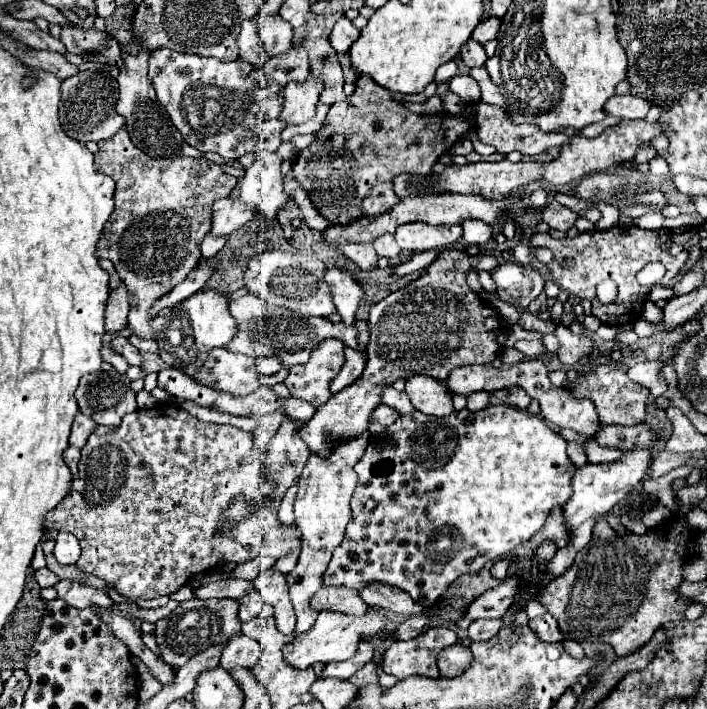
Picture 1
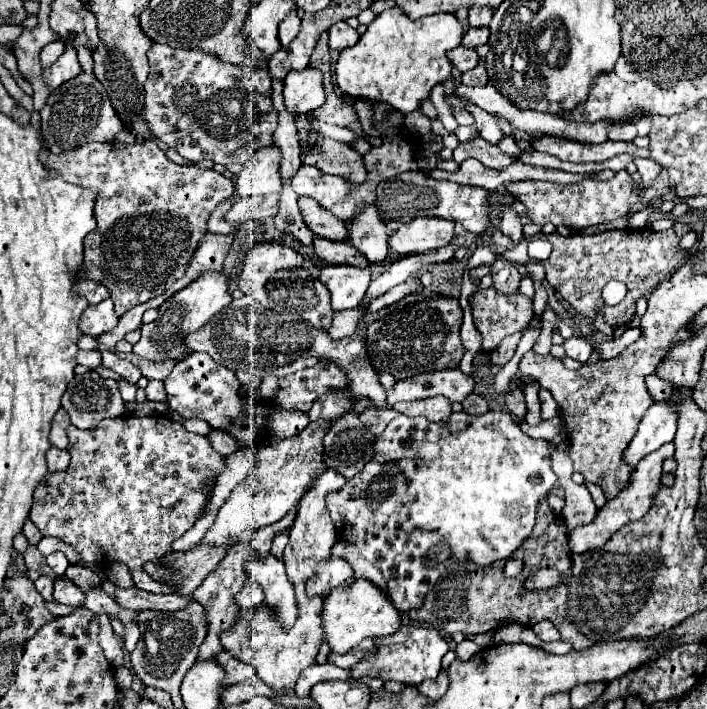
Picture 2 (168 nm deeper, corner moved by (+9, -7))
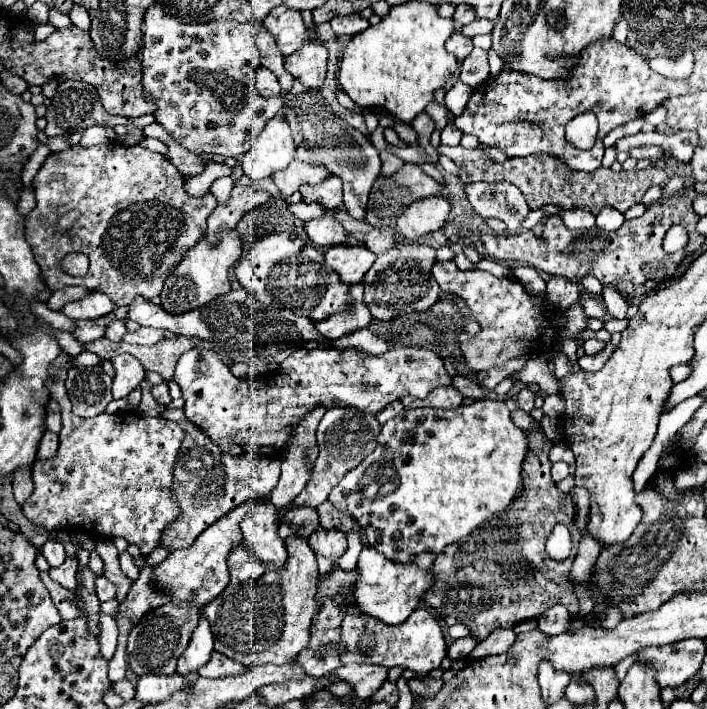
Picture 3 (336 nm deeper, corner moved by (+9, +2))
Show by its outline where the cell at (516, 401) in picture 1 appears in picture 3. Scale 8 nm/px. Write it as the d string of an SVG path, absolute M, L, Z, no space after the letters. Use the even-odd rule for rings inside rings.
M523 387L523 389L519 391L519 395L517 395L517 405L519 405L519 409L523 409L525 413L529 413L529 411L533 409L533 403L535 403L535 395L533 395L527 387Z

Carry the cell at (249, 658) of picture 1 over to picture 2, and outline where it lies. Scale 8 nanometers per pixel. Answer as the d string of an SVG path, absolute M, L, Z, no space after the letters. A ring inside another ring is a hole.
M221 652L221 654L217 656L217 664L227 672L227 680L225 680L227 684L247 682L247 680L255 674L255 670L253 670L249 664L237 660L237 658L231 656L229 652Z

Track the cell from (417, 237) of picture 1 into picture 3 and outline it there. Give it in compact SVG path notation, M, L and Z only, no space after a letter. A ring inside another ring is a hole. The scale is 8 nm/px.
M445 197L419 199L411 203L397 219L397 231L409 241L415 241L421 235L441 229L445 225L449 211L451 211L451 205Z

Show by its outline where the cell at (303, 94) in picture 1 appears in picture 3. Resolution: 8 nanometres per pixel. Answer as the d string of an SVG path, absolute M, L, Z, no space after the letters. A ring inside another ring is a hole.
M307 43L299 51L285 57L285 69L307 87L321 87L327 71L329 51L325 45Z

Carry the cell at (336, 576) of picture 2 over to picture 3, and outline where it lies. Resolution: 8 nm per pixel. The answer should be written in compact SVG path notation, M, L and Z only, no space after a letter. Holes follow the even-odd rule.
M321 529L321 531L313 531L309 537L307 537L307 543L309 547L315 551L315 553L321 553L323 557L331 559L331 561L337 561L345 549L347 549L347 539L345 539L345 533L337 531L337 529Z

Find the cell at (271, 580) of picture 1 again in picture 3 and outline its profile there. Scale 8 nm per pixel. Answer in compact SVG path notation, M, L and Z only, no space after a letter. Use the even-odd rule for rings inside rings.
M255 503L253 509L249 511L249 515L241 521L243 537L249 541L251 549L257 553L257 557L265 565L273 563L277 567L283 567L285 559L287 559L287 549L283 545L283 539L277 535L277 527L279 527L279 509L273 503Z

